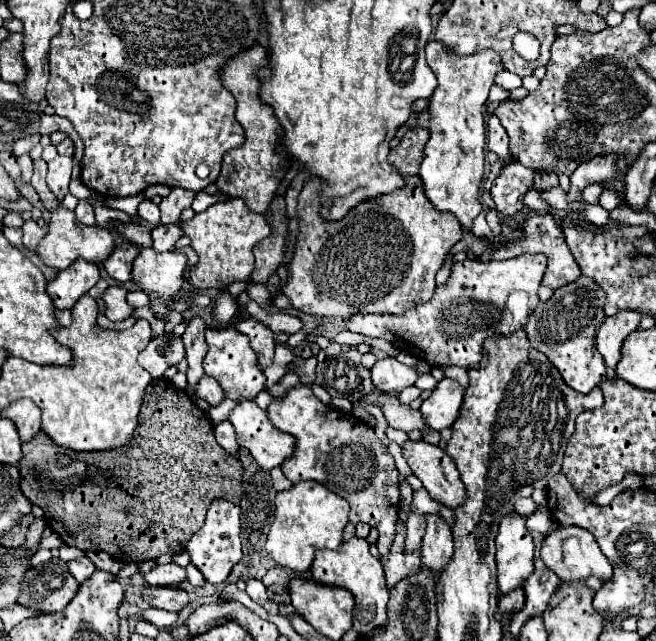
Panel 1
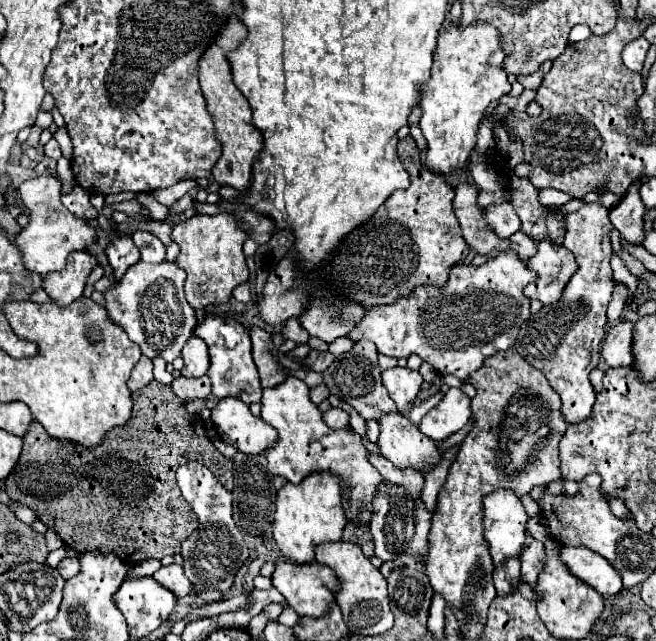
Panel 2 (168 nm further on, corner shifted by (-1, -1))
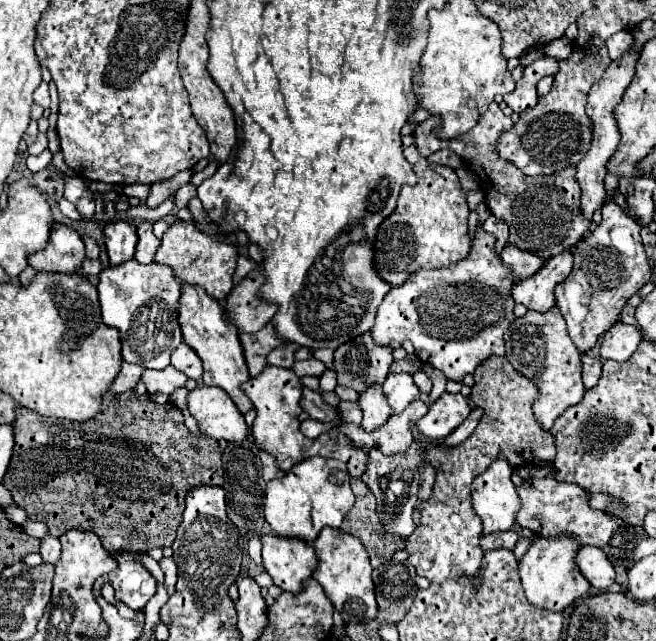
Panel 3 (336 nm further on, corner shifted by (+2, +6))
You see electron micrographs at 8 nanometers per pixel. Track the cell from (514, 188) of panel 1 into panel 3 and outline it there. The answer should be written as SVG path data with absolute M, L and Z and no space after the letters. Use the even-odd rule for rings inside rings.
M488 218L484 222L484 230L496 238L496 252L500 254L502 248L508 244L508 224L500 218Z

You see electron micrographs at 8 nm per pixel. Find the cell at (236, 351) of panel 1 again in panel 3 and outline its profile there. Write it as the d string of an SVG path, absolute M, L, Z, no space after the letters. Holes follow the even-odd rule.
M184 284L182 296L180 296L178 322L182 328L184 342L192 350L196 350L196 354L200 356L200 360L204 364L204 376L202 376L204 384L220 386L222 390L228 392L228 396L234 400L234 404L238 406L240 412L248 412L252 408L252 402L240 386L250 380L250 374L248 374L248 366L244 360L244 348L238 338L238 330L228 320L224 308L216 300L208 298L208 294L204 294L204 290L196 290L196 286Z

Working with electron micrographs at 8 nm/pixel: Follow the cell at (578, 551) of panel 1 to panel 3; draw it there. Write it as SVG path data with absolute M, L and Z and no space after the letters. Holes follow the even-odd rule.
M582 546L578 550L576 564L580 572L584 574L584 578L598 590L608 590L616 580L614 566L610 564L610 560L606 558L606 554L600 548Z

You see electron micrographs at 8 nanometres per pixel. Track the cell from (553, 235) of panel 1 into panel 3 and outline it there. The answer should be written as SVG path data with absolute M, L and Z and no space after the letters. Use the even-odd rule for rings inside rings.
M568 250L548 258L536 274L528 278L520 278L512 286L512 296L516 304L524 304L530 310L538 310L538 312L548 312L556 304L554 288L562 284L564 278L568 278L572 264L574 264L574 256Z

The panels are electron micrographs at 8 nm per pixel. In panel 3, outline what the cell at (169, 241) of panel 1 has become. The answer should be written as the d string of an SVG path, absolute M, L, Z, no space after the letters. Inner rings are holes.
M152 222L138 224L138 246L136 246L136 260L142 264L154 262L154 254L160 246L160 240L152 232Z

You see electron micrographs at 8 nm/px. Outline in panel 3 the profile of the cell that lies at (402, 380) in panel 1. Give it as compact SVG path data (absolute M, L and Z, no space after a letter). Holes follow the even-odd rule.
M400 372L400 374L388 374L386 382L382 384L384 394L388 396L388 404L392 406L392 410L398 414L400 410L404 410L412 400L420 399L427 406L432 404L429 394L421 393L418 386L412 380L412 374L408 372Z

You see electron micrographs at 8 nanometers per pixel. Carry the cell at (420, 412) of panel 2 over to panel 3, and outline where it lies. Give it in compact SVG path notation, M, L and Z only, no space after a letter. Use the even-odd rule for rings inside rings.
M428 363L424 364L423 371L428 375L428 377L432 381L433 388L431 390L430 395L435 401L445 392L447 379L441 371L435 369Z

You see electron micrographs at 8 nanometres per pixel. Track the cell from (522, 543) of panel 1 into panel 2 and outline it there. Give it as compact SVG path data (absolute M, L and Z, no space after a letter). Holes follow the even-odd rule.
M497 489L483 497L483 511L483 535L487 535L495 565L501 565L505 559L523 551L527 539L525 523L529 515L519 497L509 489Z

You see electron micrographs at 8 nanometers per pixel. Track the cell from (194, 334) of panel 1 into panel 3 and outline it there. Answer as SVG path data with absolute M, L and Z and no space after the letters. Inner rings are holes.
M184 342L172 352L172 366L194 380L198 380L202 374L200 356L196 356L196 352L192 352L192 348L188 348L188 344Z

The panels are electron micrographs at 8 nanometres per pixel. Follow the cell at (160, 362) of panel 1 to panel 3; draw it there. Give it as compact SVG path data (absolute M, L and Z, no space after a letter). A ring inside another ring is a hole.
M124 362L120 374L118 374L118 378L116 378L116 382L112 384L110 390L116 392L116 394L122 394L122 392L126 392L126 390L132 390L132 388L138 384L142 372L144 372L144 366Z

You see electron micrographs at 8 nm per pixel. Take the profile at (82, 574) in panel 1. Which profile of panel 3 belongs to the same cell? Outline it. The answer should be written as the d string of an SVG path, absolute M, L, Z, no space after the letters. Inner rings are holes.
M46 536L42 540L42 546L40 546L40 554L44 558L44 562L58 562L60 560L60 552L62 552L62 546L60 546L60 540L52 538L52 536Z

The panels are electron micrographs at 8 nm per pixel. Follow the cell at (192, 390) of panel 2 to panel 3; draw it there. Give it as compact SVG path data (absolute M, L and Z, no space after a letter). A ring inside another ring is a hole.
M168 366L164 370L144 370L142 382L150 394L172 394L176 388L186 386L188 376L180 374L174 366Z

